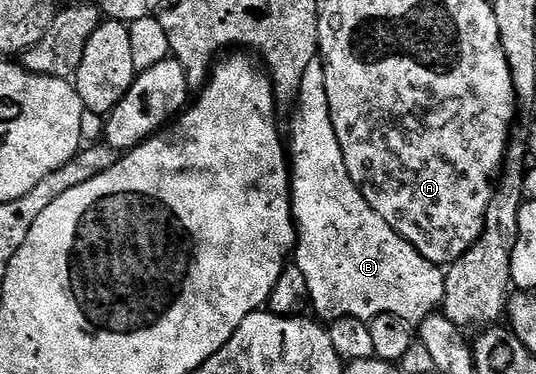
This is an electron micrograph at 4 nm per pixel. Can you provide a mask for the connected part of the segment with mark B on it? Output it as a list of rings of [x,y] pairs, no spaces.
[[[317,57],[310,61],[292,113],[292,128],[286,131],[286,150],[290,156],[292,177],[292,218],[296,221],[294,266],[302,269],[302,277],[306,277],[310,307],[324,321],[342,317],[367,321],[382,313],[394,313],[406,322],[418,325],[443,304],[445,272],[437,264],[426,261],[414,245],[407,243],[386,220],[378,217],[354,185],[342,157],[342,145],[338,145],[338,133],[334,133],[330,101],[326,101],[323,59]]]

